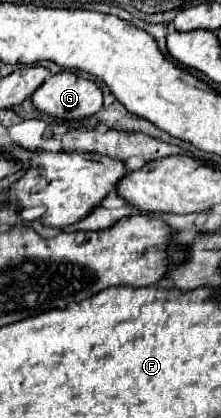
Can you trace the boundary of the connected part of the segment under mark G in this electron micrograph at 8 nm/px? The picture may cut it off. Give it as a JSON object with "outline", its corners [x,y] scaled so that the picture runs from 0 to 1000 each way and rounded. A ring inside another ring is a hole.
{"outline":[[[271,170],[154,218],[145,246],[262,285],[380,285],[462,261],[462,213],[326,170]]]}

